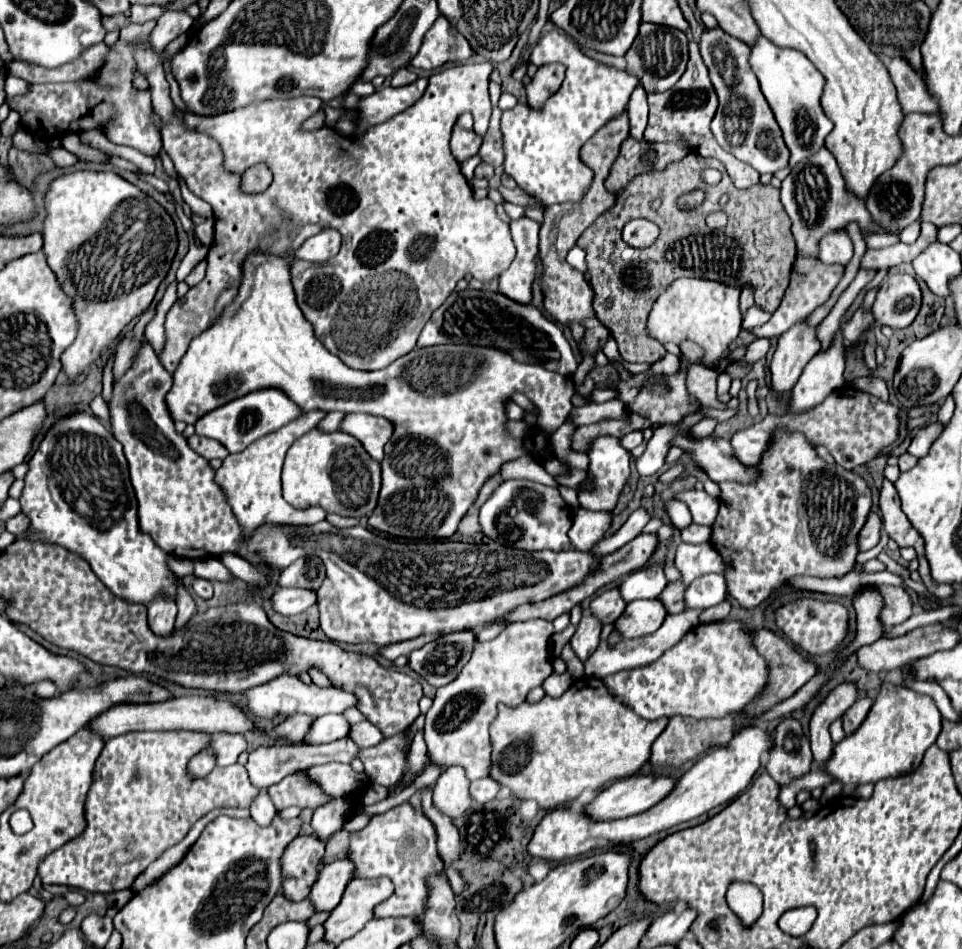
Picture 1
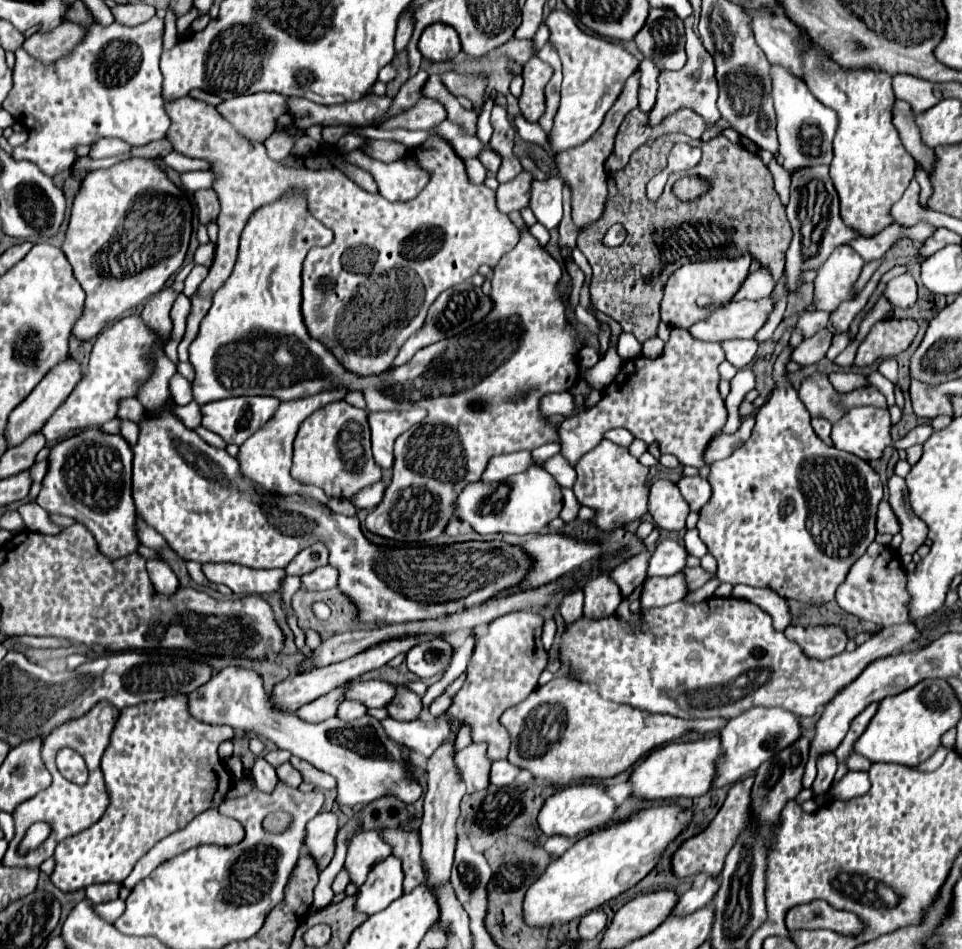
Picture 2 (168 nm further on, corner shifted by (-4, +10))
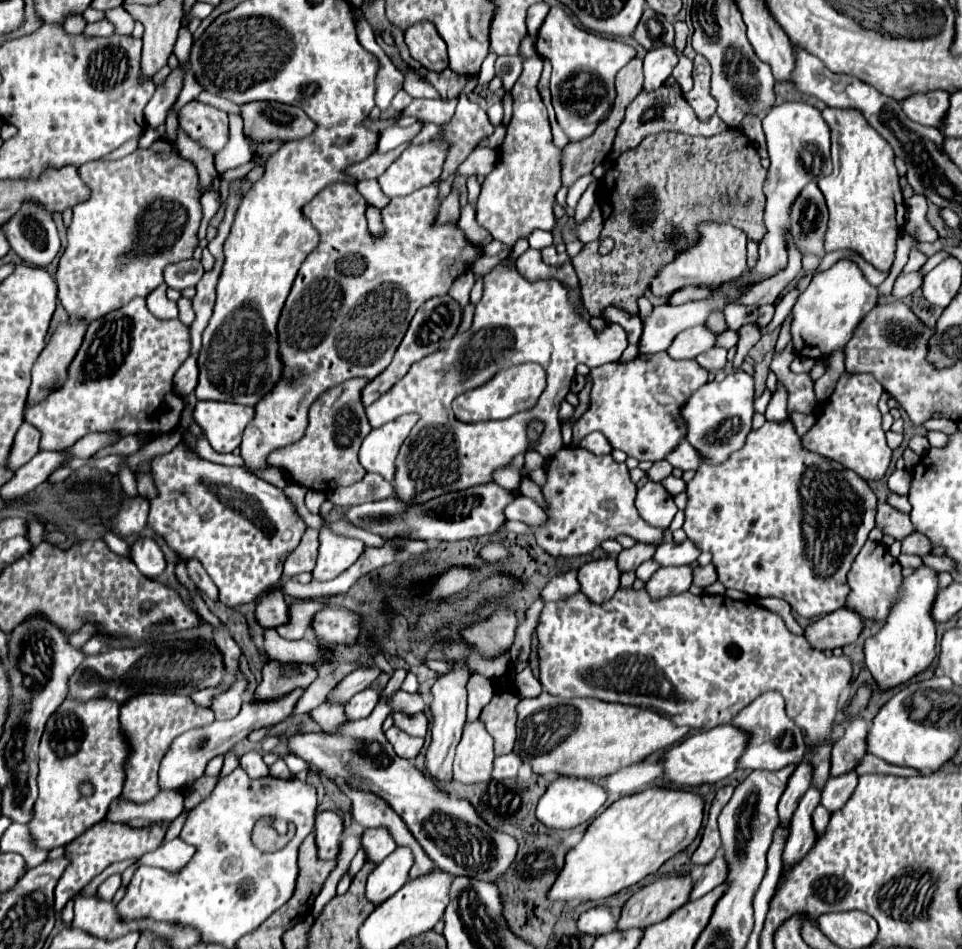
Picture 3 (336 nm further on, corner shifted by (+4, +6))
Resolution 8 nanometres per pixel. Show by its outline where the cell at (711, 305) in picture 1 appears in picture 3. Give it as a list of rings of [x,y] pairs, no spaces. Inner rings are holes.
[[[702,222],[698,226],[698,242],[690,250],[682,250],[674,262],[666,264],[652,280],[650,290],[654,296],[668,298],[686,286],[718,286],[738,278],[746,268],[746,234],[732,224]]]

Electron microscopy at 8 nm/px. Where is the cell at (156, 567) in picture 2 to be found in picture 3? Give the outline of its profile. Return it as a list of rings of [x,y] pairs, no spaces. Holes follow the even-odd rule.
[[[138,538],[130,548],[130,558],[138,566],[138,570],[148,578],[158,576],[166,568],[164,554],[158,542],[152,538]]]

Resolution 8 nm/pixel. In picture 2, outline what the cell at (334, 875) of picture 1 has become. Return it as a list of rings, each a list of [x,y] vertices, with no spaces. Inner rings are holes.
[[[378,830],[358,832],[348,844],[348,854],[344,864],[350,876],[350,882],[360,886],[366,880],[366,874],[370,872],[370,868],[388,856],[390,856],[390,846],[382,842],[382,838],[378,836]]]

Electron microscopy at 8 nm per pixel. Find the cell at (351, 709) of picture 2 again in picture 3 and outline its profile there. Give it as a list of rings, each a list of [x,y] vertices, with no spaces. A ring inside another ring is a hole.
[[[366,688],[358,692],[354,698],[346,702],[346,716],[350,720],[360,720],[360,718],[370,716],[374,706],[378,704],[378,698],[380,698],[380,690],[376,688]]]

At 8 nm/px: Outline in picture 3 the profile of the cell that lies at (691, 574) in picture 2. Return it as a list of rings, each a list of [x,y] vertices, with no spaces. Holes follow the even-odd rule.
[[[708,564],[708,566],[696,566],[696,568],[694,568],[694,584],[696,584],[696,586],[706,588],[706,586],[714,584],[716,580],[718,580],[718,578],[716,578],[716,570],[714,570],[712,564]]]

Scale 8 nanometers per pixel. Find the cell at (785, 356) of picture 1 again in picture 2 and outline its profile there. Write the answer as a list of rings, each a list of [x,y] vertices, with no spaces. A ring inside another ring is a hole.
[[[790,344],[784,346],[784,350],[780,352],[780,356],[778,356],[778,360],[774,364],[774,372],[772,372],[774,390],[770,394],[770,400],[756,414],[756,426],[754,426],[752,436],[746,442],[746,446],[742,446],[732,456],[724,458],[720,462],[714,462],[710,466],[708,482],[712,484],[712,498],[700,510],[698,532],[700,532],[700,538],[704,540],[704,544],[708,546],[710,554],[718,560],[718,572],[716,572],[716,576],[718,576],[720,582],[728,582],[732,586],[746,584],[746,586],[756,586],[756,588],[770,588],[770,590],[774,590],[776,594],[784,596],[784,598],[794,598],[794,600],[802,600],[802,602],[822,604],[822,602],[830,602],[834,598],[834,592],[846,580],[846,574],[848,574],[850,566],[866,552],[868,544],[876,536],[874,522],[876,522],[876,508],[878,508],[878,504],[882,500],[882,482],[880,482],[880,476],[876,474],[876,470],[870,466],[870,462],[860,460],[858,456],[854,456],[850,452],[842,452],[838,448],[830,448],[830,446],[826,446],[816,436],[816,432],[810,426],[810,414],[804,408],[804,404],[798,400],[798,394],[796,394],[796,390],[794,390],[794,386],[792,386],[792,382],[788,378],[786,366],[792,360],[792,352],[794,352],[794,346],[790,346]]]

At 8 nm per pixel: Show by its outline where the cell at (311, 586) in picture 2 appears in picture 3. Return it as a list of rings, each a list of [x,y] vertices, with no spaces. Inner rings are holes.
[[[328,526],[320,528],[318,564],[314,568],[314,580],[332,580],[350,568],[364,552],[364,542],[334,534]]]

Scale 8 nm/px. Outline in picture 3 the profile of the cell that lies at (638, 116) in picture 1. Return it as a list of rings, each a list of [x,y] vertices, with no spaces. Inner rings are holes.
[[[660,46],[646,54],[644,58],[644,90],[656,90],[666,82],[678,64],[678,52],[674,46]]]

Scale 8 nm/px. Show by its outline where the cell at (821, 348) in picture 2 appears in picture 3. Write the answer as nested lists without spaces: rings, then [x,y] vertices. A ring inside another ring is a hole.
[[[778,384],[778,390],[776,390],[776,394],[772,396],[772,400],[770,400],[770,404],[768,404],[768,408],[766,408],[766,420],[774,420],[774,422],[784,422],[786,418],[788,418],[788,410],[786,410],[786,398],[788,398],[788,394],[786,394],[786,390],[784,390],[784,386],[782,384]]]

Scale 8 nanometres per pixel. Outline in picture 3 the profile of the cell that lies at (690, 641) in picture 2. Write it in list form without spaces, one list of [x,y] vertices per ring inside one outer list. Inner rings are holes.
[[[632,586],[628,588],[618,588],[616,594],[602,602],[602,604],[594,604],[590,602],[582,592],[576,592],[564,600],[558,602],[546,602],[538,628],[536,628],[536,636],[538,636],[538,666],[540,666],[540,684],[548,694],[556,694],[556,696],[590,696],[590,698],[598,698],[604,702],[620,702],[620,704],[630,704],[630,706],[640,706],[640,708],[650,708],[656,710],[664,716],[668,716],[672,722],[676,722],[678,726],[690,726],[694,730],[710,730],[716,728],[720,724],[728,724],[734,714],[738,714],[744,706],[748,706],[754,698],[758,698],[760,694],[768,692],[768,690],[778,690],[784,700],[786,700],[786,714],[790,718],[794,718],[794,722],[808,734],[808,762],[812,766],[812,786],[818,788],[820,792],[824,790],[824,784],[830,778],[830,750],[834,746],[834,742],[838,740],[838,732],[834,730],[836,724],[836,714],[838,714],[838,696],[840,692],[850,684],[852,678],[852,662],[848,656],[828,656],[822,650],[816,650],[810,646],[810,642],[804,636],[796,636],[792,634],[784,620],[776,614],[770,612],[766,608],[762,608],[756,602],[742,602],[742,600],[732,600],[728,596],[712,596],[712,594],[700,594],[694,596],[690,592],[682,592],[682,594],[674,594],[674,596],[666,596],[660,600],[654,600],[648,596],[646,588],[634,590]]]

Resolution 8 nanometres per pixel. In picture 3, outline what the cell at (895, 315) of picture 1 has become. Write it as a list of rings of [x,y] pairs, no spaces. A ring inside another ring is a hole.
[[[918,270],[918,272],[910,272],[910,274],[902,274],[902,276],[896,280],[896,284],[894,284],[892,296],[898,298],[898,300],[906,298],[908,294],[916,292],[916,290],[922,286],[922,278],[924,278],[924,274],[922,274],[920,270]]]

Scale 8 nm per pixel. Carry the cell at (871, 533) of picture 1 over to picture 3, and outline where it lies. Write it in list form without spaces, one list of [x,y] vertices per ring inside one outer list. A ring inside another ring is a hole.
[[[878,504],[878,514],[876,514],[876,526],[882,528],[884,534],[890,534],[896,540],[904,540],[914,532],[914,526],[910,522],[908,514],[902,514],[900,510],[894,510],[890,504]]]

